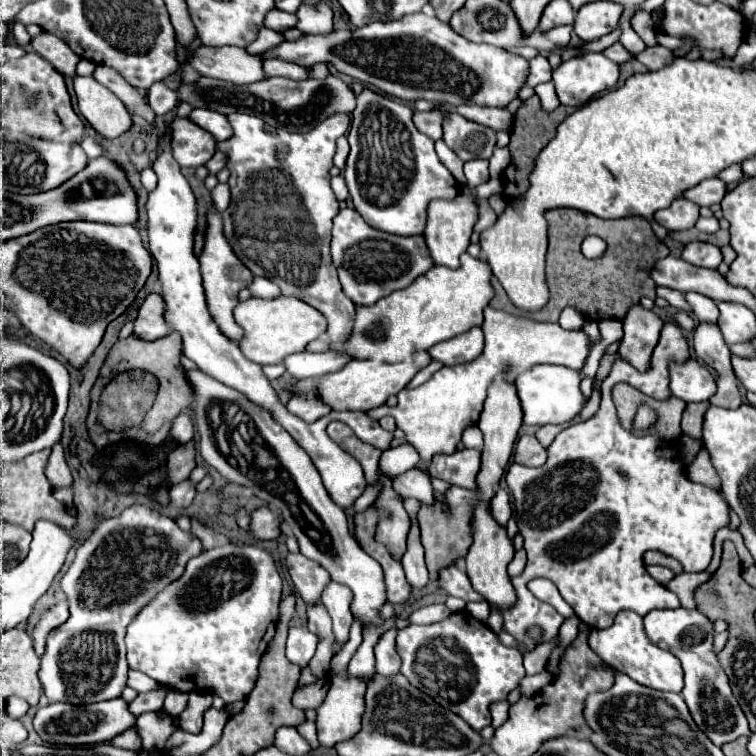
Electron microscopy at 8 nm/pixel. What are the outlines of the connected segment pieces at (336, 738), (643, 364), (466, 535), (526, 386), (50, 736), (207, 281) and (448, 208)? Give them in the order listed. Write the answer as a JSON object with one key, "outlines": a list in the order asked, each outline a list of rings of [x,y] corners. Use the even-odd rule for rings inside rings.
{"outlines":[[[[346,671],[334,673],[330,677],[330,689],[316,709],[316,725],[318,725],[318,741],[322,747],[334,747],[340,741],[352,739],[360,731],[360,717],[364,711],[364,693],[366,683],[360,677],[354,677]]],[[[638,305],[628,311],[622,323],[624,323],[624,337],[620,341],[618,355],[626,363],[630,363],[636,371],[646,373],[650,369],[650,357],[658,343],[662,321],[658,315]]],[[[450,487],[450,491],[444,495],[450,507],[450,513],[446,515],[440,507],[440,503],[436,503],[434,507],[426,507],[422,505],[418,511],[418,523],[422,529],[422,545],[426,549],[426,565],[430,571],[430,579],[438,577],[438,569],[444,563],[452,563],[458,557],[464,557],[470,543],[472,543],[472,529],[470,529],[470,501],[476,497],[474,491],[462,489],[462,487]]],[[[538,365],[530,371],[522,373],[516,379],[516,389],[520,397],[520,405],[524,411],[526,425],[548,425],[548,423],[568,423],[578,411],[584,407],[584,397],[580,393],[580,375],[562,365]]],[[[120,697],[112,701],[100,701],[92,705],[66,705],[66,703],[50,703],[42,709],[38,709],[34,717],[34,729],[36,733],[52,743],[52,745],[94,745],[110,741],[112,737],[120,735],[122,731],[134,727],[134,717],[128,711],[128,703],[124,703]]],[[[212,211],[208,215],[208,233],[206,233],[206,245],[204,245],[204,253],[200,255],[200,265],[202,265],[202,277],[204,277],[204,287],[206,287],[206,297],[208,297],[208,307],[214,315],[214,319],[218,321],[218,325],[222,327],[222,333],[228,335],[230,339],[238,341],[242,337],[242,329],[234,323],[232,317],[232,309],[238,303],[238,291],[244,289],[250,279],[252,273],[242,265],[242,261],[236,259],[236,255],[230,251],[230,245],[226,243],[226,237],[222,233],[222,221],[220,215],[216,211]]],[[[466,187],[466,193],[460,193],[458,199],[454,199],[454,201],[436,199],[428,205],[424,239],[426,239],[426,247],[430,251],[434,265],[444,265],[444,267],[452,267],[452,269],[458,267],[458,263],[460,263],[458,257],[470,245],[470,235],[472,235],[472,227],[476,223],[476,215],[478,215],[478,205],[470,197],[470,187]]]]}

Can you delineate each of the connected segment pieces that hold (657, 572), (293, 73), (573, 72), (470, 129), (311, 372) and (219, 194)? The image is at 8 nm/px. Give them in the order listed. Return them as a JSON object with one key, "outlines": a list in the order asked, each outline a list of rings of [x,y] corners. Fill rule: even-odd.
{"outlines":[[[[646,565],[646,571],[658,581],[658,583],[662,583],[662,585],[666,585],[672,577],[674,577],[674,573],[670,571],[670,569],[666,569],[666,567],[654,567],[654,565]]],[[[266,59],[264,61],[264,75],[266,77],[288,77],[288,79],[308,79],[306,67],[282,61],[282,59]]],[[[586,53],[562,63],[552,73],[562,105],[584,105],[590,97],[612,89],[620,77],[620,65],[604,53]]],[[[444,111],[444,115],[446,115],[444,141],[462,161],[492,157],[492,153],[496,149],[496,131],[494,129],[468,121],[458,113]]],[[[326,351],[326,353],[294,353],[288,355],[282,363],[286,371],[296,379],[308,379],[308,377],[320,377],[326,373],[334,373],[344,367],[344,363],[350,361],[350,357],[342,355],[340,351]]],[[[226,183],[224,185],[216,185],[212,189],[212,201],[214,201],[216,211],[220,211],[220,213],[228,207],[228,203],[230,203],[230,191],[228,191]]]]}

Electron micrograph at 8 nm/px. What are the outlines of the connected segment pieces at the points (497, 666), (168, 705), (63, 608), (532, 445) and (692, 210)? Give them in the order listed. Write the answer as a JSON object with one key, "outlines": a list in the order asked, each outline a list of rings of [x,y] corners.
{"outlines":[[[[456,611],[432,625],[408,625],[400,629],[396,651],[402,657],[400,671],[410,683],[448,711],[460,715],[474,731],[490,725],[490,705],[504,701],[524,677],[522,653],[502,645],[496,633],[468,611]]],[[[170,690],[164,700],[163,708],[167,712],[182,712],[187,705],[188,694]]],[[[66,601],[58,603],[56,607],[52,607],[50,611],[46,611],[46,613],[40,617],[38,625],[36,625],[34,631],[32,631],[32,637],[34,637],[34,649],[36,649],[36,655],[38,655],[38,657],[44,655],[46,635],[48,635],[52,629],[60,627],[68,617],[70,617],[70,611],[68,611],[68,603],[66,603]]],[[[522,435],[516,441],[516,451],[514,451],[514,461],[520,465],[528,467],[540,467],[546,463],[546,449],[536,441],[532,435]]],[[[678,197],[670,207],[654,213],[654,221],[660,223],[668,233],[686,231],[686,229],[694,227],[698,217],[700,217],[698,205],[690,203],[688,199],[682,199],[682,197]]]]}

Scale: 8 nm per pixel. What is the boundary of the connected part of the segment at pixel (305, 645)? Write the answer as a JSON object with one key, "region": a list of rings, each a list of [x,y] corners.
{"region":[[[290,627],[288,643],[286,643],[286,655],[292,663],[298,663],[300,667],[306,667],[308,661],[314,657],[318,639],[314,633],[310,633],[306,627]]]}

